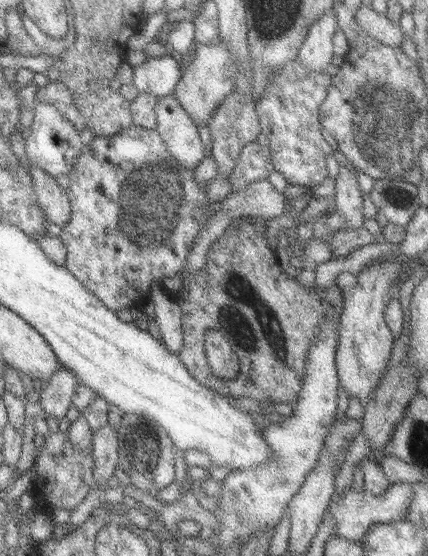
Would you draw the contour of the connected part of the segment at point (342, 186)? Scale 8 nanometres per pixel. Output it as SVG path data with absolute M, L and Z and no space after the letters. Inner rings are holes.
M339 166L339 175L334 180L335 183L335 208L332 212L338 212L343 215L343 220L345 220L346 228L361 228L363 227L363 222L365 222L365 217L363 216L363 197L357 181L358 172L355 170L355 174L351 172L346 167Z

